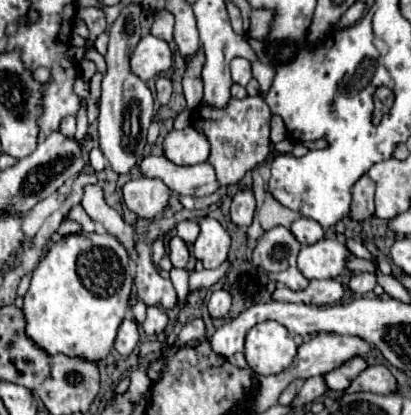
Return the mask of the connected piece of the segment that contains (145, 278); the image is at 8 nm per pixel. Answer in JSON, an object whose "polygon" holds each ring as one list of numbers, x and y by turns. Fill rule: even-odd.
{"polygon":[[138,239,136,241,136,277,134,277,134,285,138,289,138,297,146,303,146,305,160,305,162,309,174,309,178,299,176,299,176,289,172,285,170,279,162,279,158,275,158,271,152,265,152,247]]}

